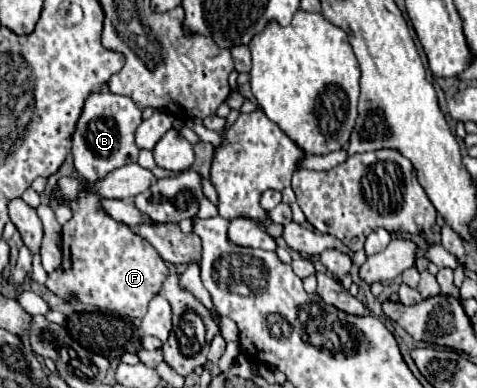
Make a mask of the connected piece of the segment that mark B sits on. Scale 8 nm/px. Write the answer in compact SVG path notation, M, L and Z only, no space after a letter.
M108 90L100 94L88 96L84 104L84 112L76 124L76 132L72 134L72 156L74 168L90 184L104 180L112 170L132 164L138 160L138 148L134 142L134 132L142 122L142 110L132 104L126 96L112 94Z

